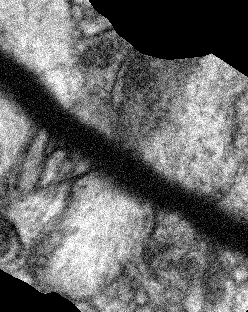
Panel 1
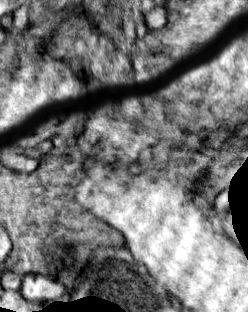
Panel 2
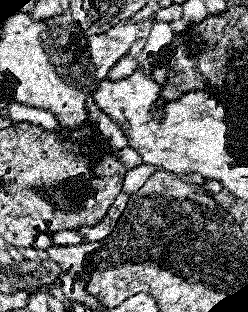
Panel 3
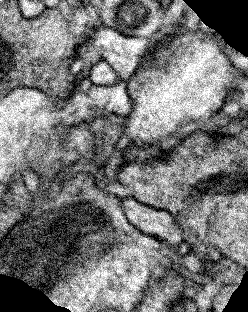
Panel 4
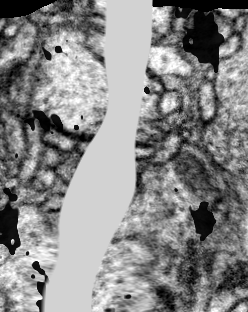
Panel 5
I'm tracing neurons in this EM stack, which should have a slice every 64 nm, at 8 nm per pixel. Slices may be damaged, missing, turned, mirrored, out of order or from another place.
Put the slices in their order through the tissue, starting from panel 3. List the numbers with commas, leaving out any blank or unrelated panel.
3, 4, 1, 2, 5

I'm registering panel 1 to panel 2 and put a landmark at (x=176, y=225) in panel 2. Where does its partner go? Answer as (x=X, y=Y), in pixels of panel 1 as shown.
(x=37, y=62)

